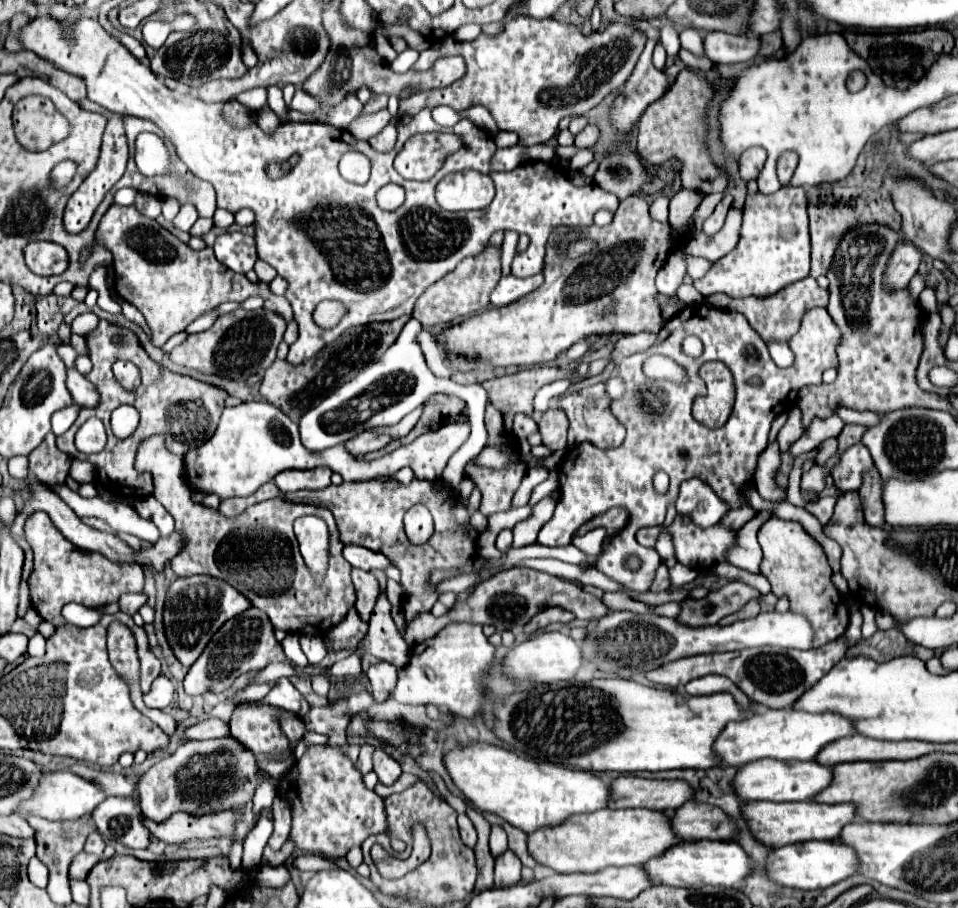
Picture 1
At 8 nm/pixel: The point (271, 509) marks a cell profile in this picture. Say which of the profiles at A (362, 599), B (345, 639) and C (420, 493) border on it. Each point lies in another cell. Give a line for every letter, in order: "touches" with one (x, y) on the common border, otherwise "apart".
A: touches (354, 587)
B: touches (339, 623)
C: touches (291, 501)

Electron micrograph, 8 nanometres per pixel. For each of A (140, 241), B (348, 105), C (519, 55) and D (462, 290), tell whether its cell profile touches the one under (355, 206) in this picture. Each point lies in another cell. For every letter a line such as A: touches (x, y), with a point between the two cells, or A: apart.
A: touches (290, 304)
B: touches (335, 126)
C: touches (417, 112)
D: touches (445, 275)

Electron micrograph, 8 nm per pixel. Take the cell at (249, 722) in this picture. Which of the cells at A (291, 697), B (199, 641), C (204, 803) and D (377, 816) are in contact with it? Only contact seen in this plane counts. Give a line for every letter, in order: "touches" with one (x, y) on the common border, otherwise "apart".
A: touches (268, 705)
B: apart
C: touches (251, 753)
D: touches (289, 770)

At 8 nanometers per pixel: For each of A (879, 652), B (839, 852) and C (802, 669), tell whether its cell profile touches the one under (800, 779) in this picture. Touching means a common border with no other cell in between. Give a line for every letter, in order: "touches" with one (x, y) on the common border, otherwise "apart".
A: apart
B: apart
C: apart

